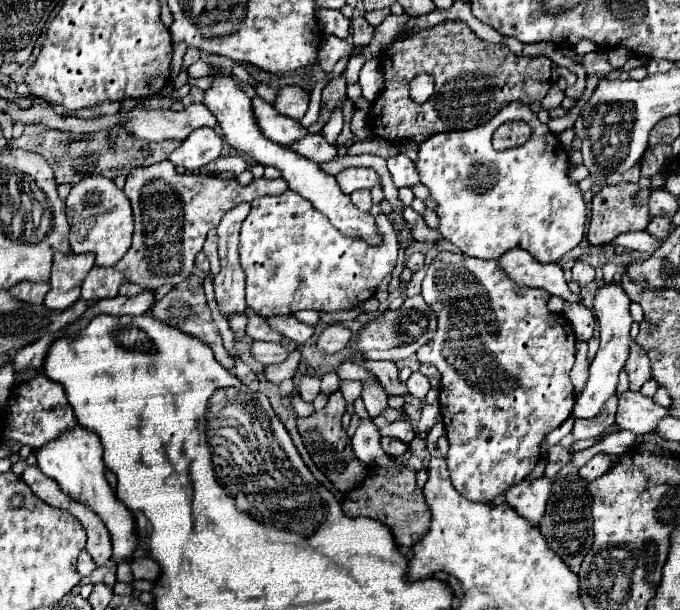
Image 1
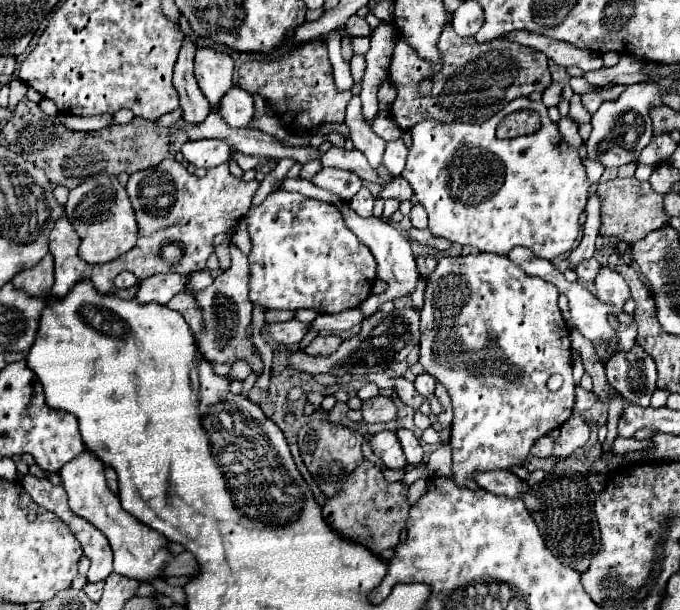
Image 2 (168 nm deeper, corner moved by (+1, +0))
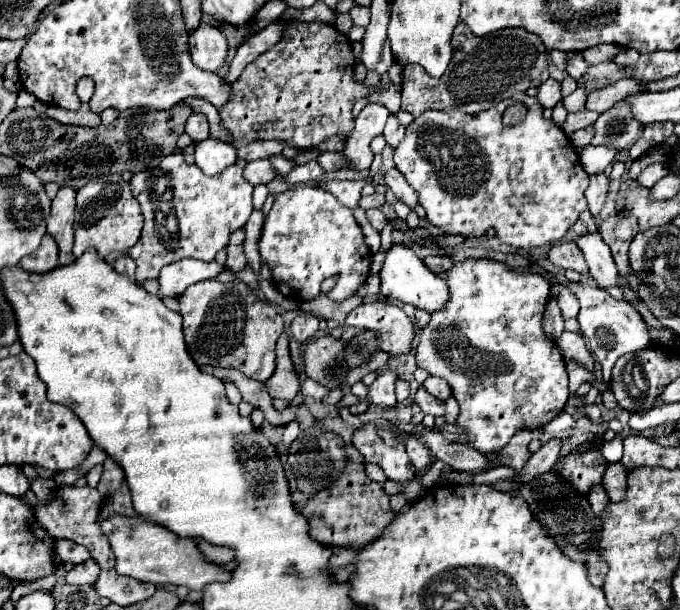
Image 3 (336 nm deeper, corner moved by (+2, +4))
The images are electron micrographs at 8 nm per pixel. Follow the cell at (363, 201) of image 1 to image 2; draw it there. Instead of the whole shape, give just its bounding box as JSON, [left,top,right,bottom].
[350,188,374,218]

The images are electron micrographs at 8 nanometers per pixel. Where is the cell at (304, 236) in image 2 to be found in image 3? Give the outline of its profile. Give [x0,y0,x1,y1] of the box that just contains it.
[259,184,371,302]

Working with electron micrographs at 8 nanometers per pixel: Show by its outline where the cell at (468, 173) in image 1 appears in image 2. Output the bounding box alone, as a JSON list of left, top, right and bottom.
[402,98,590,260]

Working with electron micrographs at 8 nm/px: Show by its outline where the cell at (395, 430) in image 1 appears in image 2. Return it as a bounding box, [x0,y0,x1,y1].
[398,430,424,466]

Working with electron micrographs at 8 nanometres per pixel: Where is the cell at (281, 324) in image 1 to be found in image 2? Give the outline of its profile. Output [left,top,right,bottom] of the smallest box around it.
[310,308,368,332]

